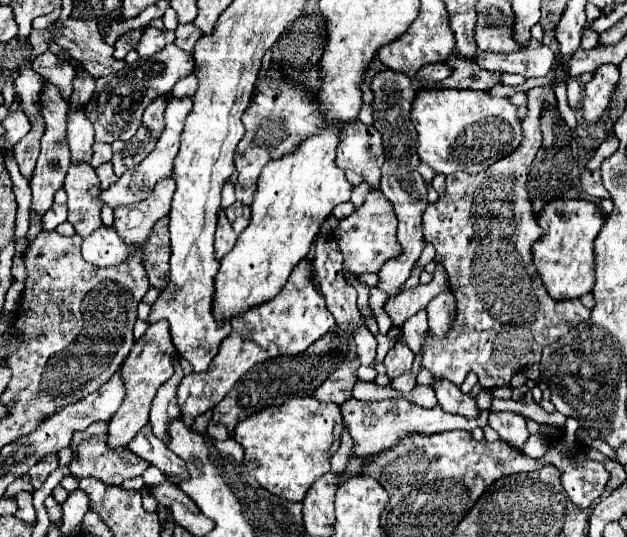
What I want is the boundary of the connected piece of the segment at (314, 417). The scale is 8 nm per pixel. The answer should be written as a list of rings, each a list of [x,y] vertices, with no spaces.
[[[301,397],[267,407],[237,423],[235,441],[241,443],[245,451],[245,469],[263,489],[287,501],[303,501],[313,481],[331,469],[329,459],[339,447],[339,439],[333,431],[339,421],[343,423],[339,405]]]

